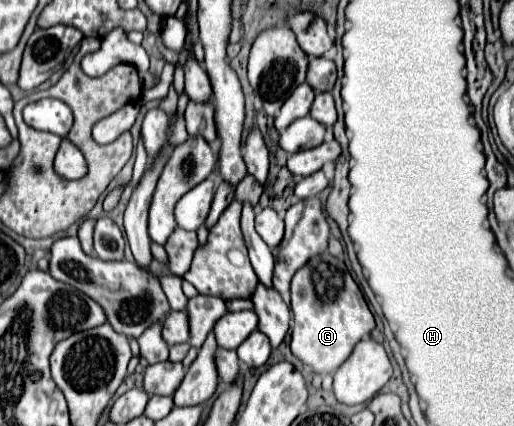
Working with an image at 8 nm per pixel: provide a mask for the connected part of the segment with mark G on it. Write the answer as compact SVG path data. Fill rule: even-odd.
M328 252L314 256L314 260L308 260L308 264L296 272L290 292L294 312L290 348L296 358L312 368L312 372L334 372L352 354L354 346L364 336L370 336L376 326L374 316L346 264Z

